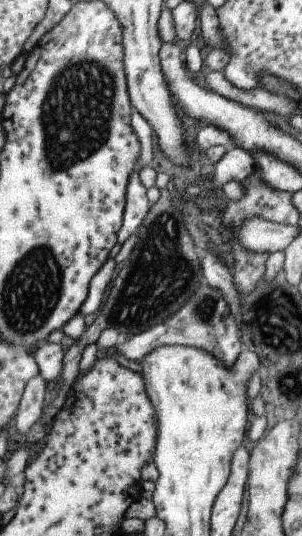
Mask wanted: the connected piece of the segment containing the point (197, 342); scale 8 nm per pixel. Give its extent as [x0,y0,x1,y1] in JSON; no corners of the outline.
[114,281,242,372]

